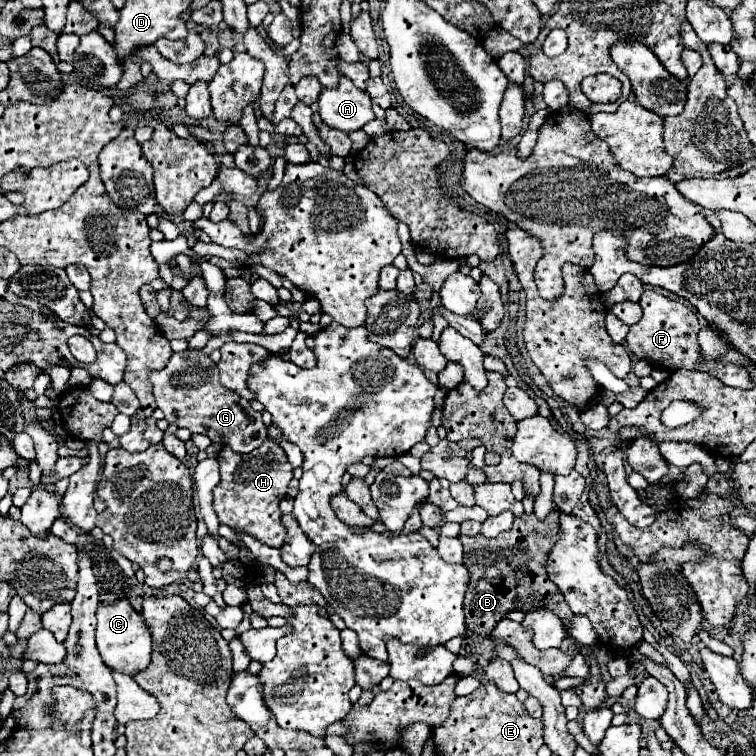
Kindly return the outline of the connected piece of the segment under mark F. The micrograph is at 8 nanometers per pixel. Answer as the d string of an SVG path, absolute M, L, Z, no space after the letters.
M646 290L640 298L640 306L644 310L644 316L638 324L634 324L630 328L630 332L626 336L626 348L636 358L646 360L652 368L658 368L658 370L666 370L666 372L674 372L680 368L702 370L702 372L708 372L710 376L718 378L726 386L744 388L744 390L754 388L752 378L744 366L720 360L720 368L718 368L718 362L704 362L700 344L696 338L698 330L700 330L700 322L698 322L698 314L694 312L694 308L686 306L682 300L676 302L668 296L662 296L656 290Z

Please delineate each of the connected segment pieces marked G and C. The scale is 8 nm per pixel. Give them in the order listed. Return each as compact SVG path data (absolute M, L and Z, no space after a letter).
M184 350L180 354L172 354L164 370L150 374L150 382L154 384L156 404L164 412L164 418L170 424L176 424L178 428L188 428L192 434L206 434L212 442L220 442L222 446L228 446L238 454L250 454L268 438L262 414L254 412L248 400L240 398L232 390L222 388L222 384L218 382L218 366L206 354L202 354L202 350Z
M120 600L114 604L100 604L98 612L98 626L96 626L96 648L104 660L104 664L112 670L118 670L122 674L134 676L136 672L146 670L150 664L150 652L152 652L152 638L146 630L144 618L130 606L128 600Z

